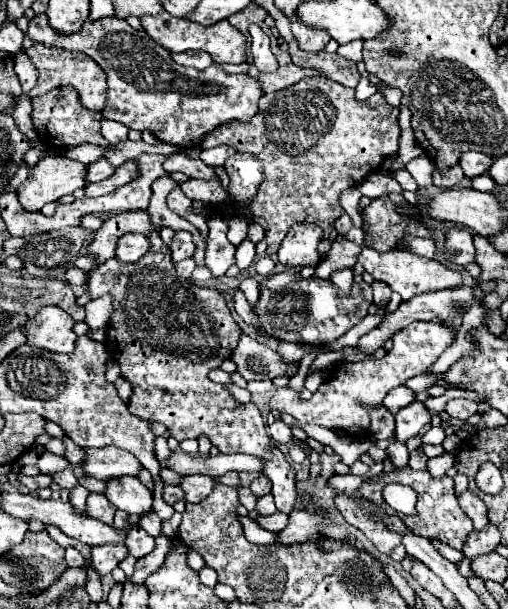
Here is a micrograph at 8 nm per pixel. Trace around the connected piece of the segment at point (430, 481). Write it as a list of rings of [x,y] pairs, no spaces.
[[[406,467],[406,469],[384,473],[384,477],[380,477],[378,481],[364,481],[360,485],[360,489],[358,489],[360,497],[370,501],[370,503],[374,503],[380,509],[384,509],[390,515],[390,507],[382,499],[382,487],[386,483],[402,483],[402,485],[412,487],[418,493],[418,503],[416,503],[416,513],[414,515],[396,513],[404,521],[404,525],[410,531],[414,531],[414,535],[420,535],[420,537],[426,537],[426,539],[438,539],[438,541],[442,541],[442,543],[446,543],[446,545],[450,545],[454,549],[462,549],[466,535],[474,527],[472,527],[470,517],[466,517],[466,513],[462,513],[462,509],[458,505],[458,499],[454,495],[454,481],[448,475],[432,477],[428,471],[412,471],[412,469]]]

